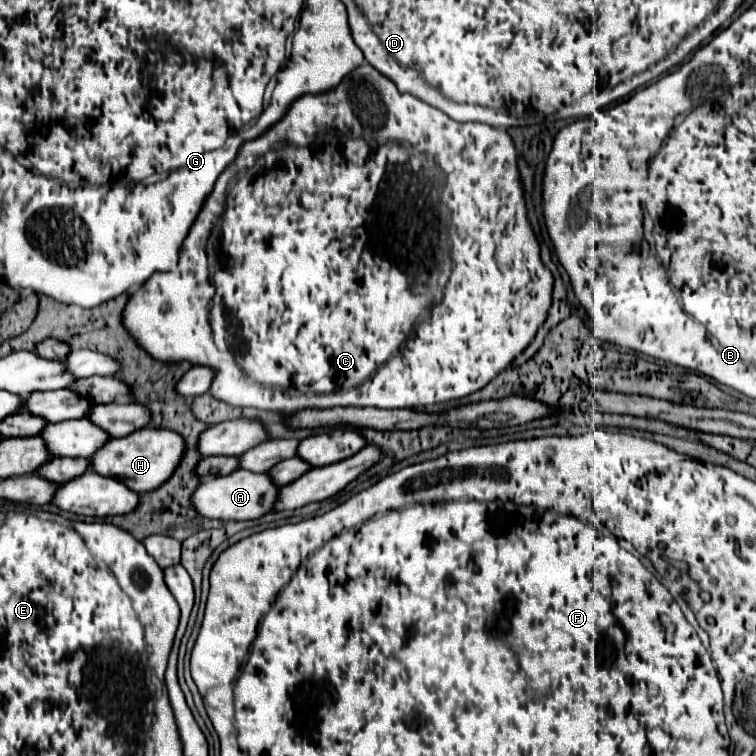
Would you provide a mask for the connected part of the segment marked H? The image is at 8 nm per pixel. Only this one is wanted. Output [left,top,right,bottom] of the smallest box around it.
[91,428,185,494]

